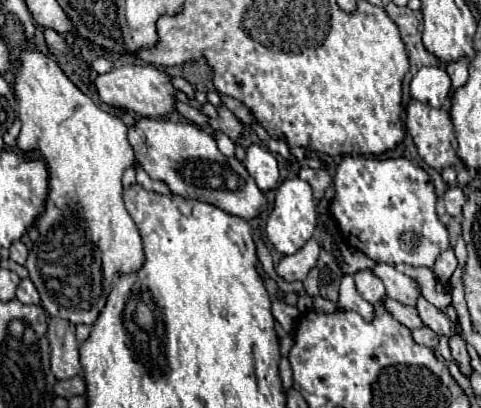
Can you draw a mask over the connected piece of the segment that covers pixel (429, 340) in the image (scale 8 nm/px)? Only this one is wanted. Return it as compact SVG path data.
M426 325L414 329L412 337L414 337L414 341L418 345L424 345L424 347L436 347L438 345L438 335L430 327L426 327Z

